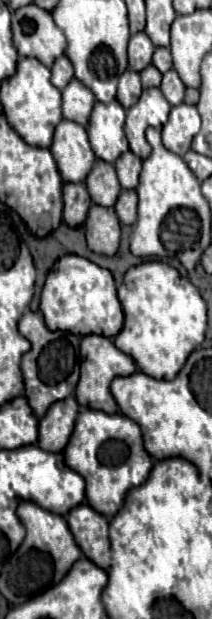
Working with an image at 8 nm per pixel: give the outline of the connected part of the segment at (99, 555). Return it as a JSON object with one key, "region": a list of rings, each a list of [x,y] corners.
{"region":[[[80,504],[80,508],[72,508],[72,512],[68,512],[66,520],[84,556],[108,570],[112,564],[112,552],[106,516],[98,514],[88,504]]]}

